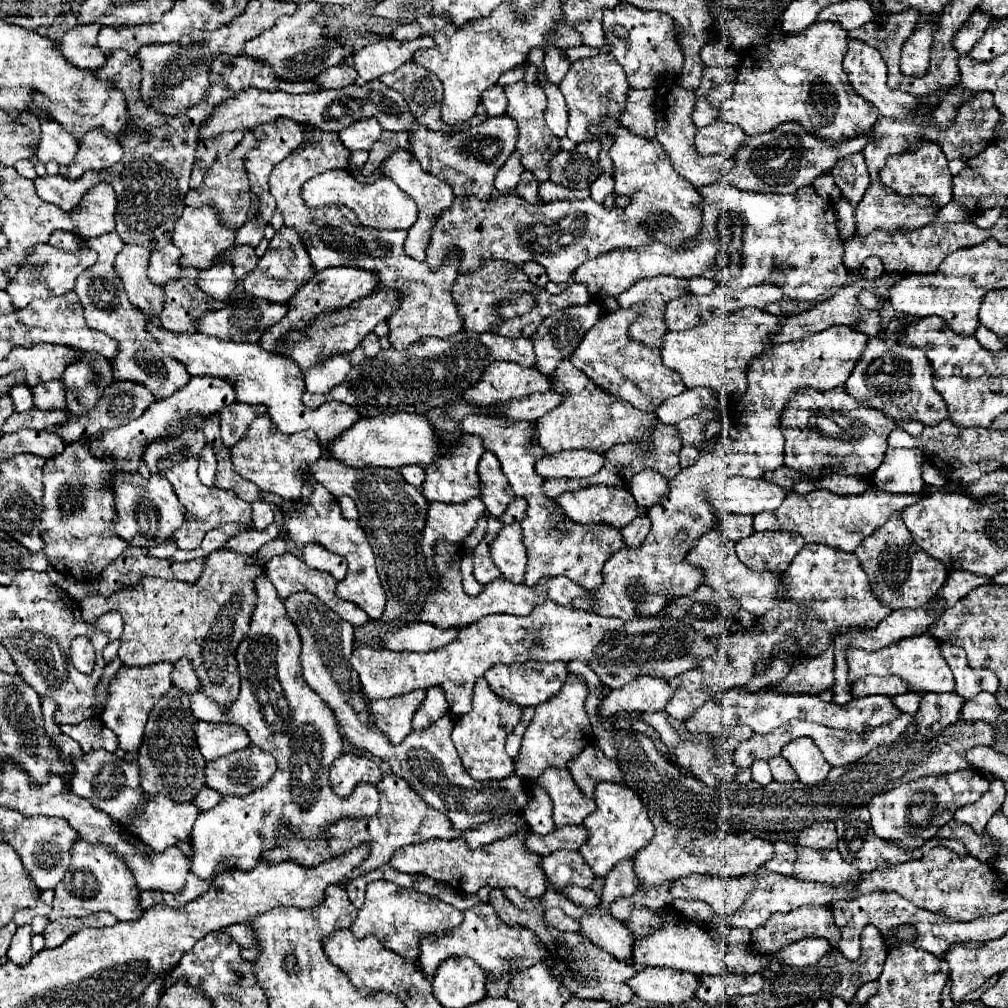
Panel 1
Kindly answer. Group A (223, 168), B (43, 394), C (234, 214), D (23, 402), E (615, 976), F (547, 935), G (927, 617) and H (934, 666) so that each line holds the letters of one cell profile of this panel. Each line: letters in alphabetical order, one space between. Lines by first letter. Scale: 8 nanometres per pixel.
A C
B
D
E F
G
H

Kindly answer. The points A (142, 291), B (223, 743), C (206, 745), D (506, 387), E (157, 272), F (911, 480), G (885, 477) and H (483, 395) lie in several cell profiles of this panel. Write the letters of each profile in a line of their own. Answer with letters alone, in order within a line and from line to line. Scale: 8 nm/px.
A
B C
D H
E
F G

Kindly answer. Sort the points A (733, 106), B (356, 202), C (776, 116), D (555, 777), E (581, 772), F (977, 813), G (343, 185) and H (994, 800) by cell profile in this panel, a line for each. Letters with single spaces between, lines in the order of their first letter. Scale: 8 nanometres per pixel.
A C
B G
D
E
F H

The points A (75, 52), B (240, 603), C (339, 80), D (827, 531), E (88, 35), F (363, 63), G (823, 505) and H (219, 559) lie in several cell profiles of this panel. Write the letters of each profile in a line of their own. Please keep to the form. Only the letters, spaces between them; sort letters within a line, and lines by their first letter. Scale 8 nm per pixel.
A E
B H
C
D G
F

